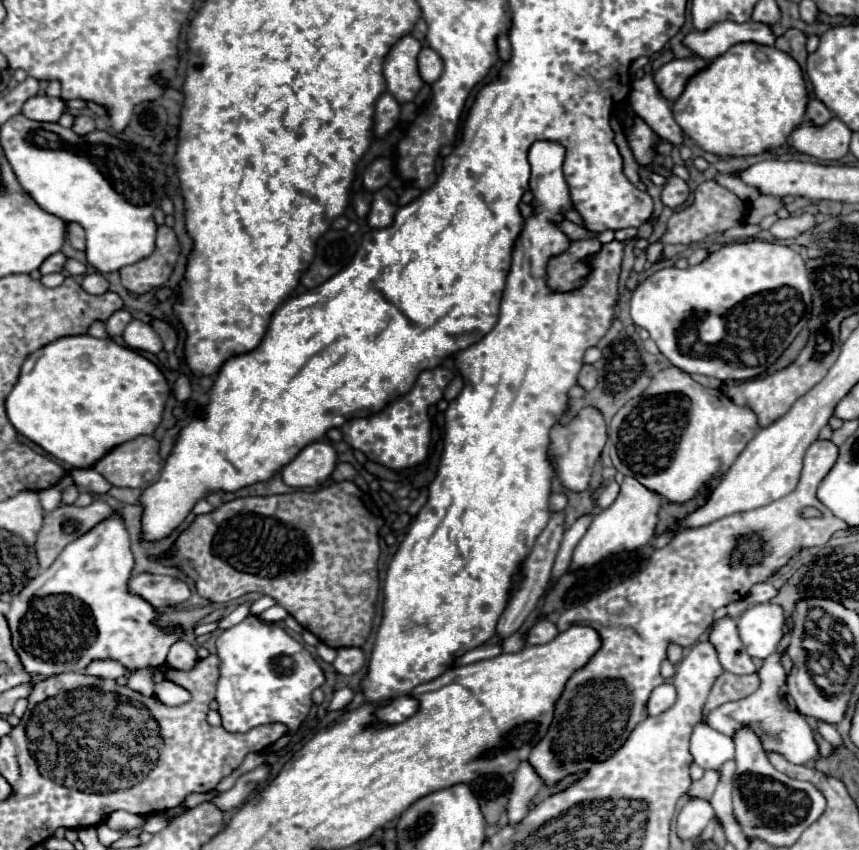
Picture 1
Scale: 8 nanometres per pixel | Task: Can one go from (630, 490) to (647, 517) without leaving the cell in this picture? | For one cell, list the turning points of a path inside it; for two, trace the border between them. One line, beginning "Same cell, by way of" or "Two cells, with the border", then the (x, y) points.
Same cell, by way of (639, 504)

